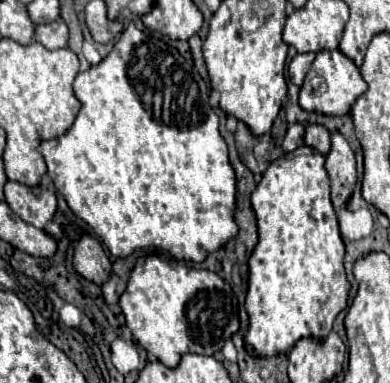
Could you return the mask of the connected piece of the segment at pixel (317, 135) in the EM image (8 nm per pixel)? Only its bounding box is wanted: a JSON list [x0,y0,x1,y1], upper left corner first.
[305,125,331,155]

